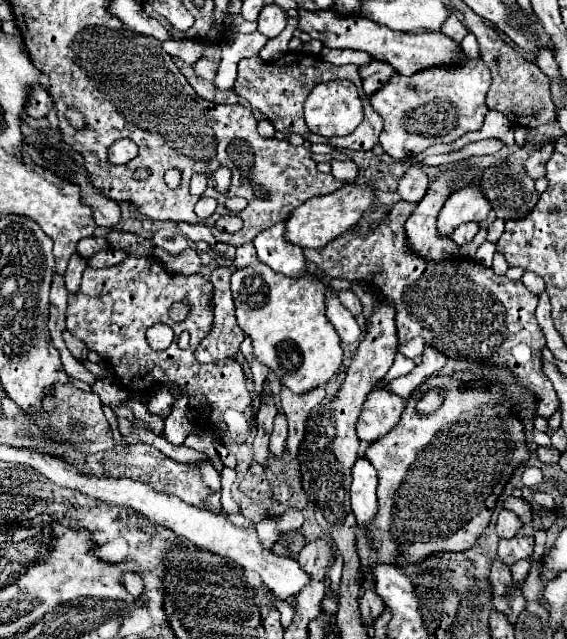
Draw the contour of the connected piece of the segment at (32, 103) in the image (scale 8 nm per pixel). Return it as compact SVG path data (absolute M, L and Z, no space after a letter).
M33 84L25 102L25 114L31 118L43 118L53 110L53 100L41 84Z

